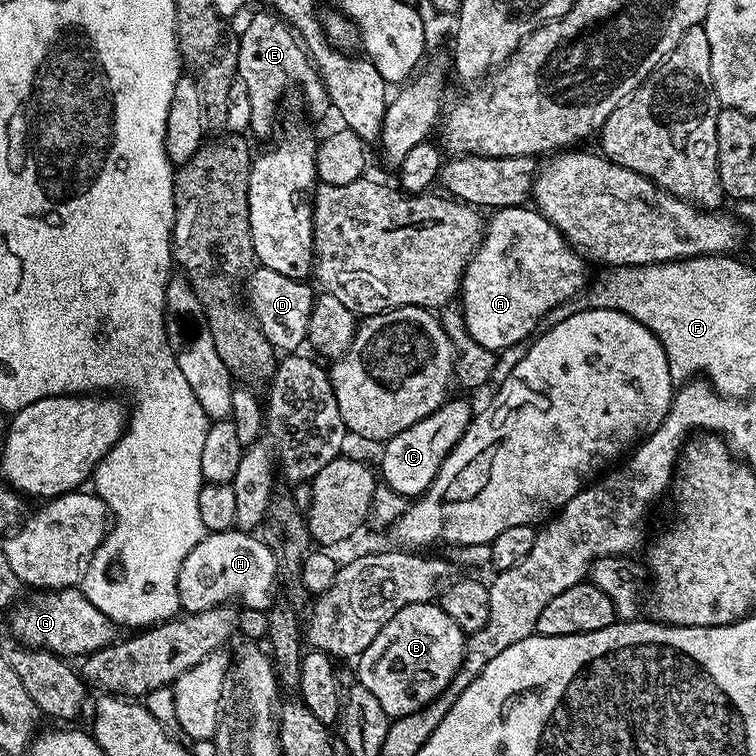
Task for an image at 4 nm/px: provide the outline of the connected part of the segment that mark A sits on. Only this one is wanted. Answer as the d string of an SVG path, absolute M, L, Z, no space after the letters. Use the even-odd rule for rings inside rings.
M535 207L495 209L487 217L482 242L466 266L464 277L460 279L458 304L464 307L462 323L469 330L471 338L494 353L527 340L535 333L539 320L548 310L584 291L590 280L590 273L584 269L584 264L585 257L575 252L564 240L564 235Z

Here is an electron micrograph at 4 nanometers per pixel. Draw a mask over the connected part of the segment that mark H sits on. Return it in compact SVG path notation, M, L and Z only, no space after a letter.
M237 528L207 533L179 568L180 607L187 613L201 612L238 599L243 607L267 611L276 600L274 588L278 577L273 551L255 533Z

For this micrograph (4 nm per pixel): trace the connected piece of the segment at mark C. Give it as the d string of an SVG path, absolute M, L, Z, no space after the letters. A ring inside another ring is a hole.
M445 399L444 405L420 422L414 422L402 434L394 434L394 438L383 441L384 453L380 456L379 475L387 487L392 488L405 498L419 498L434 482L442 462L454 450L454 446L466 434L474 415L464 400Z

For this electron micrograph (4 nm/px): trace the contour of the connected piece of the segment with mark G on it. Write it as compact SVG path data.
M79 587L59 590L36 590L33 596L21 599L11 609L12 617L8 624L21 645L29 648L44 648L65 658L83 658L105 648L117 639L118 633L112 625L113 617L94 606Z

